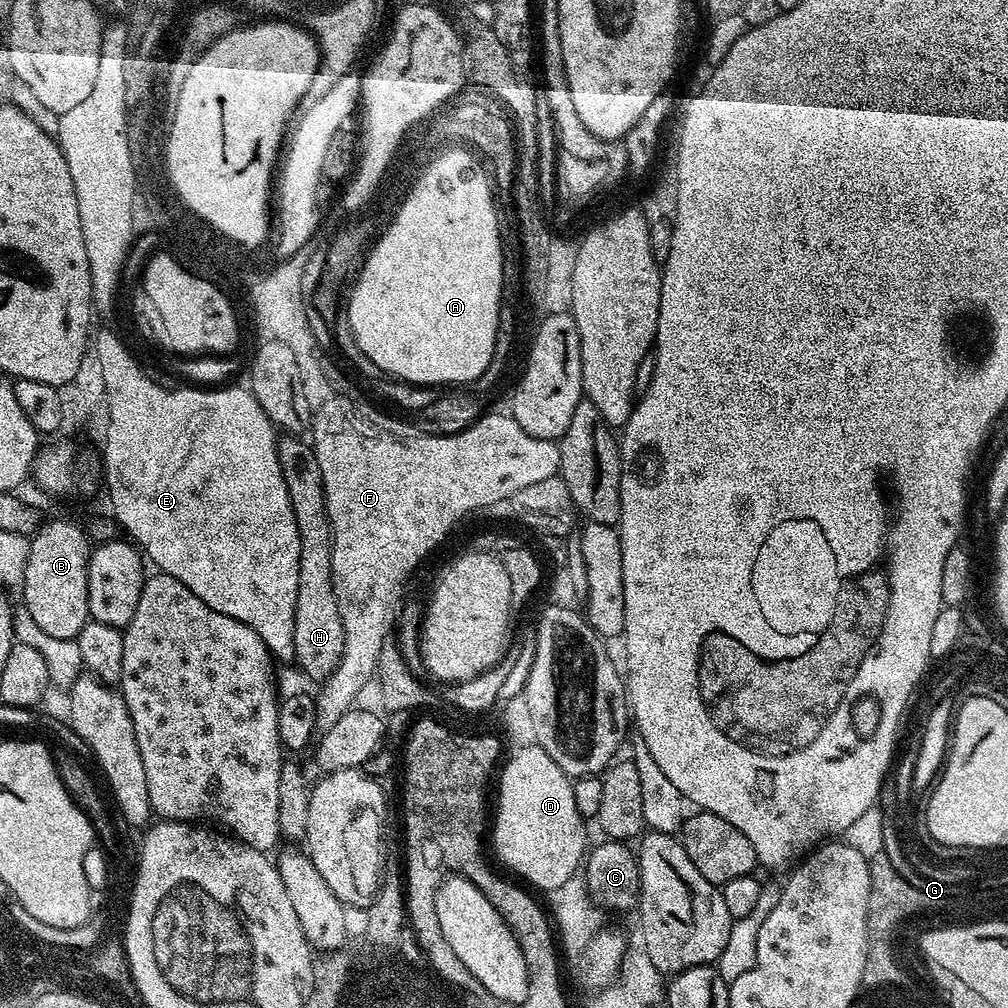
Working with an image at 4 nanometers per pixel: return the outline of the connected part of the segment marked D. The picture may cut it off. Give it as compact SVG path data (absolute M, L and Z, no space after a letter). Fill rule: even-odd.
M533 746L517 748L512 754L504 773L498 776L500 801L494 804L490 844L496 847L501 862L521 876L521 881L529 880L524 882L533 889L549 890L581 871L590 848L586 818L575 802L573 781L546 750Z

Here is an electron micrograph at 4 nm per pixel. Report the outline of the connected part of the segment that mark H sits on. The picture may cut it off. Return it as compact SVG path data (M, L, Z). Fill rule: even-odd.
M292 434L277 441L283 480L290 493L294 518L298 527L299 568L297 604L294 606L295 663L315 682L323 682L335 671L344 649L342 614L338 614L338 598L333 586L333 538L325 506L322 470L311 445Z

